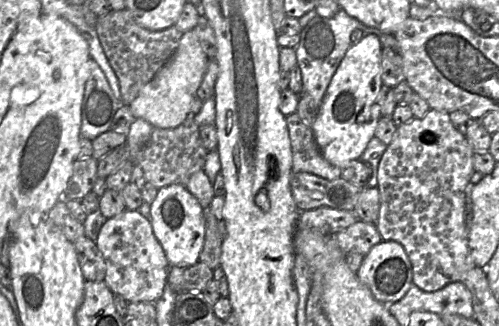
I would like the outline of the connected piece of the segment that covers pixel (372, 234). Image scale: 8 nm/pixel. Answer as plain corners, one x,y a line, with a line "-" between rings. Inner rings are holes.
358,220
351,226
333,234
326,234
344,254
357,252
366,255
383,239
374,223

